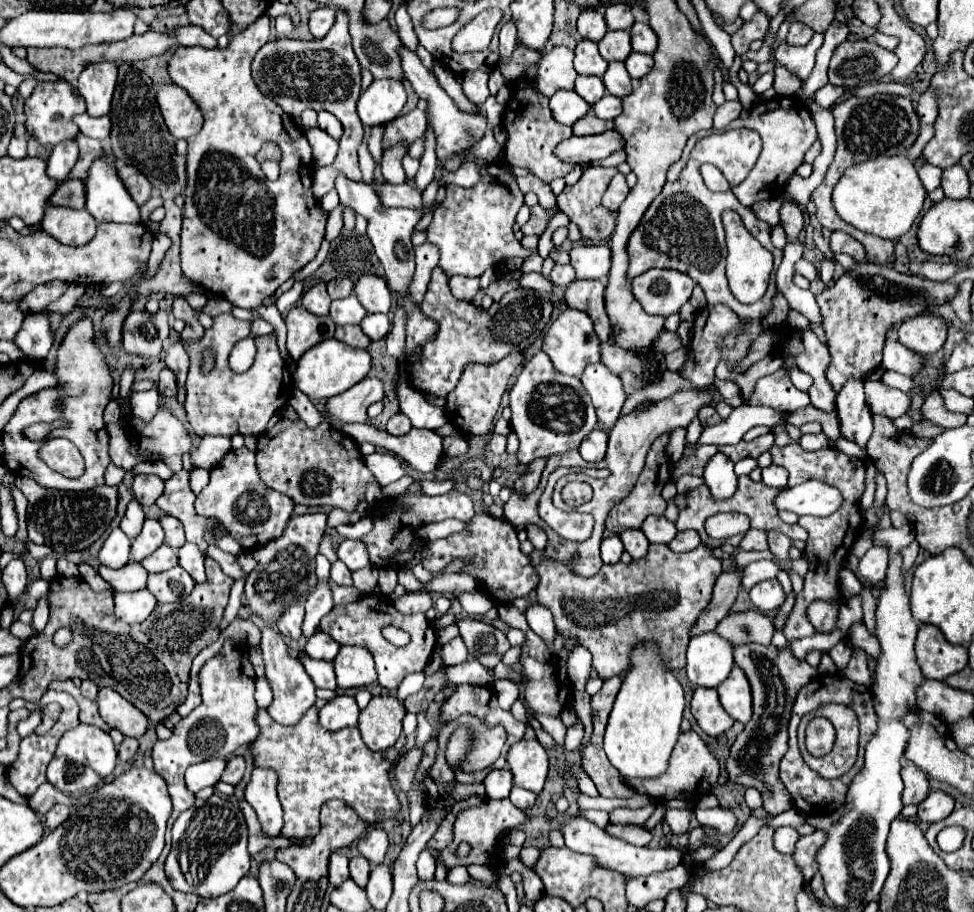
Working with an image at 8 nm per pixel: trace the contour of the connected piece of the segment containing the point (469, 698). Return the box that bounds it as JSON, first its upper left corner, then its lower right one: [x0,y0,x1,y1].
[441,685,525,777]

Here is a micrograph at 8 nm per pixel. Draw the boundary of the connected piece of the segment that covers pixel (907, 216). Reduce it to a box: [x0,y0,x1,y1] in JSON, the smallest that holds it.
[833,155,925,239]

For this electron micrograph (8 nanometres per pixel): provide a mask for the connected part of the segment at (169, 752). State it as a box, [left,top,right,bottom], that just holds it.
[143,641,259,883]

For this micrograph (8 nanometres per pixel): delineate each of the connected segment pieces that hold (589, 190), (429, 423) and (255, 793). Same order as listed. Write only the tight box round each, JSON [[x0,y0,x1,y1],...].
[[557,167,619,241],[397,374,447,429],[245,767,283,837]]

